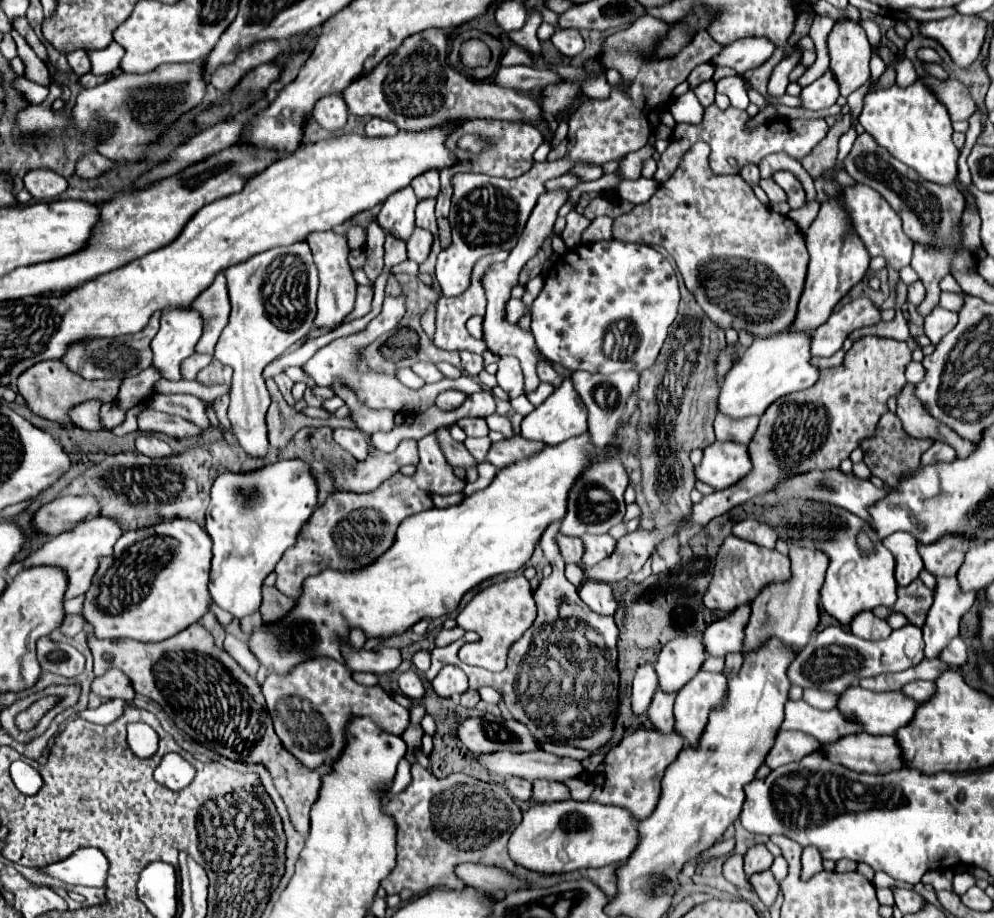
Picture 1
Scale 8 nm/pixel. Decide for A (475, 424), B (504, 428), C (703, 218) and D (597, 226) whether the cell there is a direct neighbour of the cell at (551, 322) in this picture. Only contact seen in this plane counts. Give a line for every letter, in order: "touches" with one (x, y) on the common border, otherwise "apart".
A: apart
B: apart
C: touches (638, 242)
D: touches (596, 241)

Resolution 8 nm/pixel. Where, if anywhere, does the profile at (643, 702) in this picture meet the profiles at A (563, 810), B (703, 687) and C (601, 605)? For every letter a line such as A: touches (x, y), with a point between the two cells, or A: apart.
A: apart
B: apart
C: apart

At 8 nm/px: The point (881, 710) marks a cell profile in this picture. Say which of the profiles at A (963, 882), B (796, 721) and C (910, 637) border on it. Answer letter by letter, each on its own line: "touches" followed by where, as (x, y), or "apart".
A: apart
B: touches (850, 719)
C: touches (850, 688)

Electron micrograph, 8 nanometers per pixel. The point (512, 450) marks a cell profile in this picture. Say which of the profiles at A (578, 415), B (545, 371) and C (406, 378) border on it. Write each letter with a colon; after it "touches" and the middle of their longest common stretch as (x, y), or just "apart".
A: touches (531, 440)
B: apart
C: apart

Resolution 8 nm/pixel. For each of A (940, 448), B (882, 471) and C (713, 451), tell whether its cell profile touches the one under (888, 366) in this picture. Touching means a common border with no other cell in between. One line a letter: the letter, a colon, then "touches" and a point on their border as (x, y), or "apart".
A: apart
B: touches (875, 429)
C: touches (744, 475)

